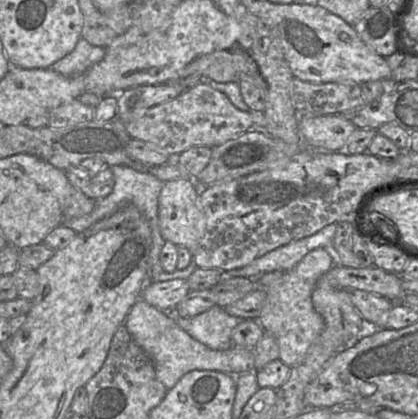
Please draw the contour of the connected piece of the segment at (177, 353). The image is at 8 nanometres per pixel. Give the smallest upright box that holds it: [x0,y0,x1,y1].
[123,299,255,388]

